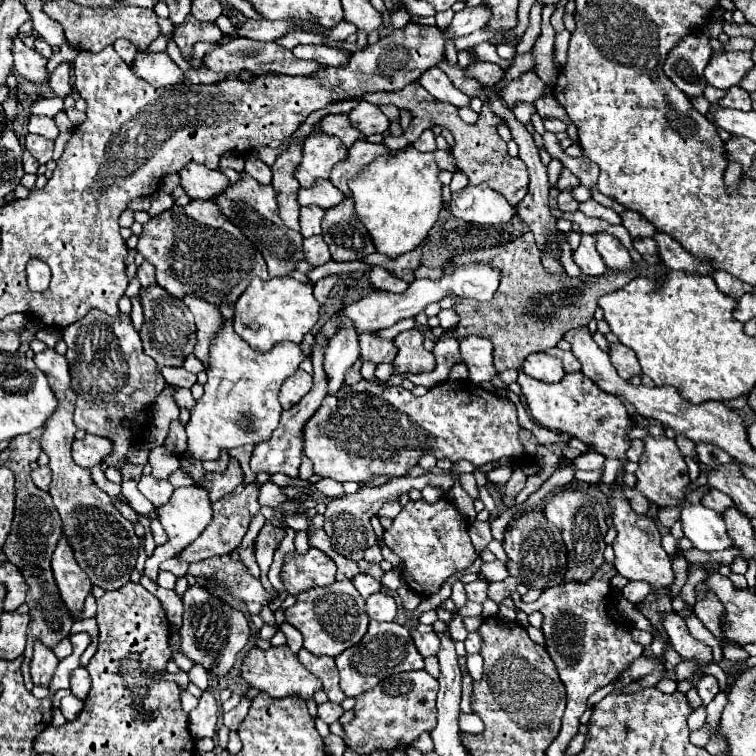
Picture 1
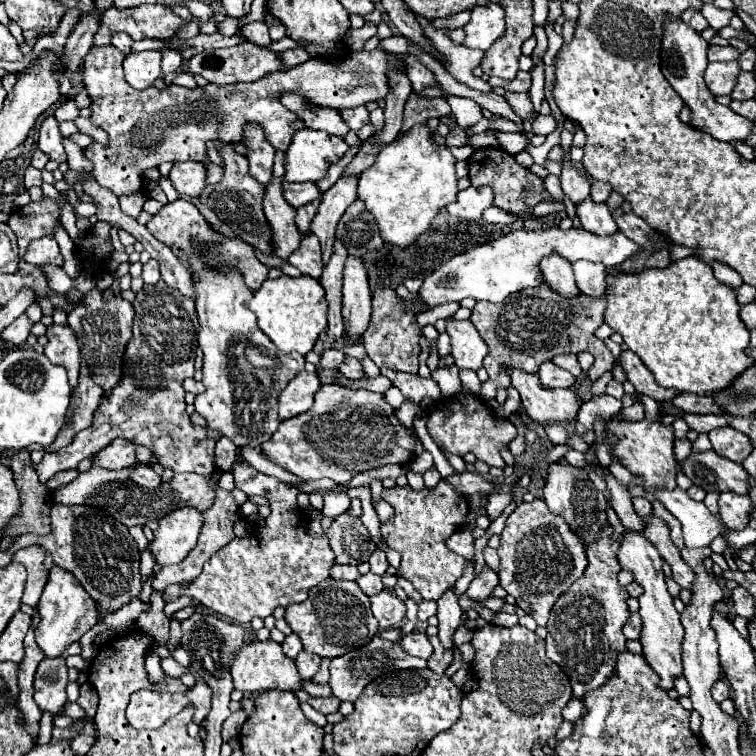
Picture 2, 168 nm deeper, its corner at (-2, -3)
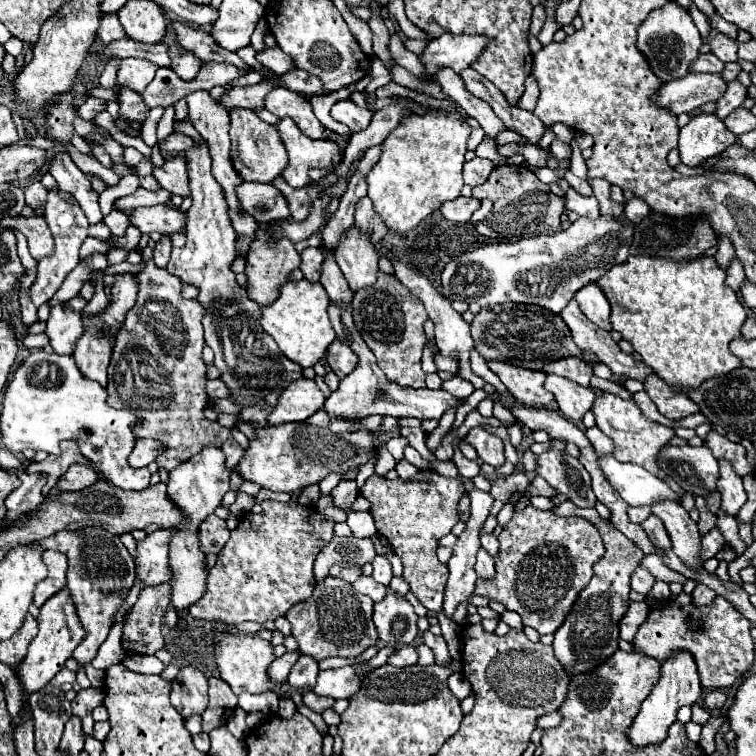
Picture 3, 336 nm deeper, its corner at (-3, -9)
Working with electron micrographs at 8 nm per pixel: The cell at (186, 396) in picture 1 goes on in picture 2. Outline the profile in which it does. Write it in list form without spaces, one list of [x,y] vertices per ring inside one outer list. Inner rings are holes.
[[[159,280],[157,284],[143,284],[135,294],[133,308],[133,336],[125,346],[119,384],[111,392],[103,394],[89,428],[81,430],[73,442],[57,454],[47,452],[39,464],[33,464],[41,484],[61,470],[77,468],[83,458],[97,454],[115,438],[125,438],[149,448],[157,462],[173,472],[195,472],[203,476],[213,472],[217,440],[205,438],[203,427],[195,426],[185,412],[183,380],[193,376],[197,350],[195,302]]]

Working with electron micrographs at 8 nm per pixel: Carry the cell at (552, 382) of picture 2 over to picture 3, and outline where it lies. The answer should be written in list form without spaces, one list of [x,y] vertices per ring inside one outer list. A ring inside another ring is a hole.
[[[546,374],[544,388],[554,394],[560,412],[572,422],[582,420],[584,412],[592,408],[596,398],[590,388],[582,388],[576,382],[570,382],[568,378],[554,376],[554,374]]]

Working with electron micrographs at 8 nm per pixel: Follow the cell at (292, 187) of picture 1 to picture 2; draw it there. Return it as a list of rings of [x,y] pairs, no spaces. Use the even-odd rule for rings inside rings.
[[[273,178],[265,188],[263,212],[273,232],[273,242],[271,242],[273,254],[277,258],[287,260],[299,248],[301,232],[295,226],[295,208],[285,204],[285,198],[281,196],[279,178]]]

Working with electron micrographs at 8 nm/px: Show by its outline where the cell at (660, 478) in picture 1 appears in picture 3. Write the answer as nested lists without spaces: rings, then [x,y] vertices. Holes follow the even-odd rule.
[[[604,392],[600,398],[596,398],[594,406],[592,406],[592,412],[596,416],[596,426],[608,436],[612,438],[614,442],[614,458],[620,460],[620,462],[634,462],[634,464],[640,464],[642,468],[646,468],[648,472],[656,474],[658,478],[662,478],[672,490],[676,492],[682,492],[682,488],[662,472],[662,468],[658,466],[658,458],[660,458],[660,452],[662,448],[674,438],[674,430],[672,428],[666,428],[658,422],[652,422],[650,418],[646,418],[640,408],[632,402],[632,400],[622,400],[620,396],[614,396],[614,394],[608,394]]]

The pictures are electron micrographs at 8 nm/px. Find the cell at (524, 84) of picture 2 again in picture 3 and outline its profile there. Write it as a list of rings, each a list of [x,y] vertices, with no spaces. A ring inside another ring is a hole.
[[[528,76],[528,78],[526,78],[526,90],[524,90],[522,98],[516,102],[516,106],[532,112],[532,110],[534,110],[536,100],[538,100],[538,84],[534,82],[534,78],[532,78],[532,76]]]

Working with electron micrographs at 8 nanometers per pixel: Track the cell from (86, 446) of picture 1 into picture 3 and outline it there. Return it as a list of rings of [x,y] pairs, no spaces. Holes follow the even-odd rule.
[[[146,438],[146,440],[136,440],[136,446],[134,450],[130,452],[130,466],[134,468],[142,468],[142,466],[148,466],[150,462],[156,460],[156,456],[162,452],[162,444],[158,440],[152,440],[152,438]]]

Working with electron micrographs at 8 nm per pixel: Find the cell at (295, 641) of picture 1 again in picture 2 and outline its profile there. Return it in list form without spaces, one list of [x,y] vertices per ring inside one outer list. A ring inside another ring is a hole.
[[[289,634],[289,636],[285,636],[281,648],[283,648],[283,654],[287,658],[295,658],[303,650],[303,644],[301,644],[301,640],[299,640],[297,634]]]

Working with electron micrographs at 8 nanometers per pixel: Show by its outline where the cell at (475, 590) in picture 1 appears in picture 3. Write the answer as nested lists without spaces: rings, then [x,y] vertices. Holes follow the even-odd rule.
[[[480,548],[476,554],[474,570],[476,570],[478,578],[494,578],[494,560],[488,556],[488,552],[484,548]]]

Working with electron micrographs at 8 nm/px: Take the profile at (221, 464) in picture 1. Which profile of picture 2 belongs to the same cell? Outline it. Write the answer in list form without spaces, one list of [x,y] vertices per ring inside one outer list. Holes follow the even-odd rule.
[[[221,438],[219,442],[217,442],[217,448],[215,448],[215,464],[221,468],[221,470],[225,470],[225,472],[229,472],[229,468],[231,468],[231,464],[237,460],[237,446],[229,440],[229,438]]]

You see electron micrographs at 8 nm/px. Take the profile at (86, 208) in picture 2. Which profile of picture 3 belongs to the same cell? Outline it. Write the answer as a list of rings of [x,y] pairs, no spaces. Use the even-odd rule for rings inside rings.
[[[50,192],[48,194],[48,200],[46,200],[46,208],[44,208],[44,218],[48,222],[48,228],[54,236],[54,242],[56,242],[56,248],[50,256],[42,258],[38,262],[38,274],[36,274],[36,280],[34,280],[34,286],[30,286],[30,300],[36,304],[36,306],[42,306],[44,302],[48,302],[54,292],[60,288],[60,284],[64,282],[64,278],[78,266],[80,258],[78,258],[78,250],[82,246],[82,242],[86,240],[88,236],[88,220],[86,216],[82,214],[80,206],[72,200],[72,198],[62,198],[58,192]]]

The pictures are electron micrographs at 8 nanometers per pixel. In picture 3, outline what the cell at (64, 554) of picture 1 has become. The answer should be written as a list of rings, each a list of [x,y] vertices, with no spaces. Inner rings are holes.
[[[64,586],[58,594],[54,594],[54,598],[46,600],[44,606],[40,608],[38,634],[30,642],[26,658],[18,664],[18,674],[28,694],[40,690],[64,668],[64,662],[72,656],[74,646],[78,646],[78,642],[82,642],[82,626],[78,626],[78,614],[74,614],[74,602],[70,602],[70,590],[66,590]]]

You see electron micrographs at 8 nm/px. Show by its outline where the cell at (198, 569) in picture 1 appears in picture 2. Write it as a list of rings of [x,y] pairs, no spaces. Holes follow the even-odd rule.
[[[235,462],[229,472],[233,474],[239,490],[263,496],[269,502],[271,516],[263,518],[261,526],[257,526],[249,536],[233,538],[227,546],[215,552],[191,586],[185,588],[181,584],[173,584],[165,596],[167,600],[191,596],[217,614],[225,614],[239,624],[247,624],[255,616],[267,618],[277,606],[287,608],[293,602],[303,602],[307,592],[329,576],[329,568],[335,562],[327,536],[313,534],[309,530],[309,516],[297,506],[297,488],[257,472],[247,462]],[[283,584],[289,592],[283,592]]]

